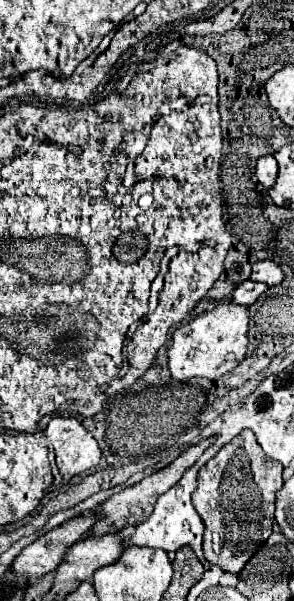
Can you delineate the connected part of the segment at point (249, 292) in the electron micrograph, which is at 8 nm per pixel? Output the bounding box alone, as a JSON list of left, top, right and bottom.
[231,280,269,304]

